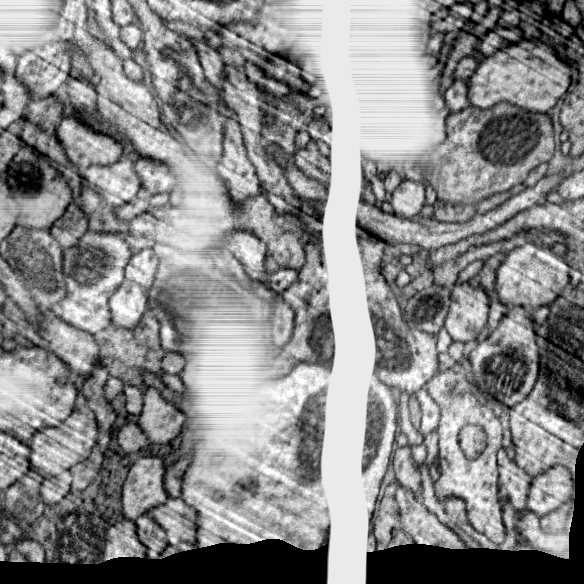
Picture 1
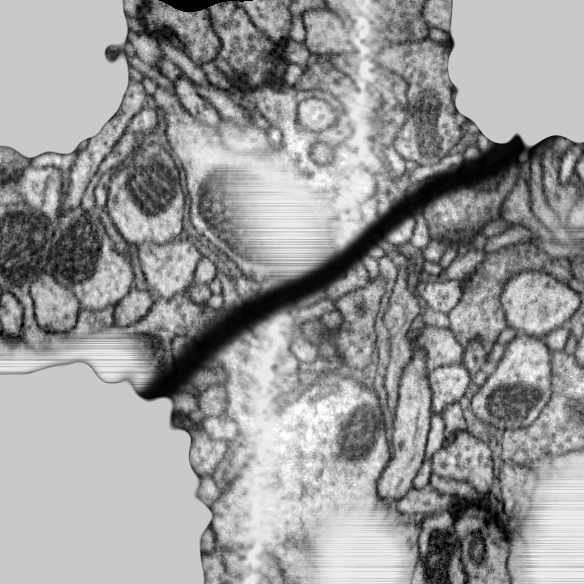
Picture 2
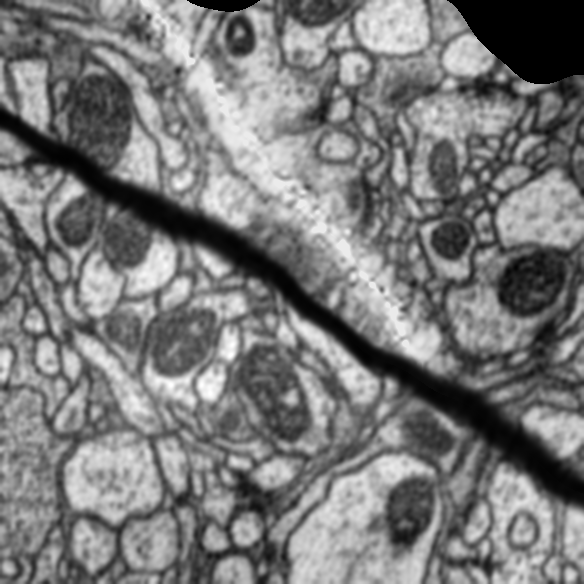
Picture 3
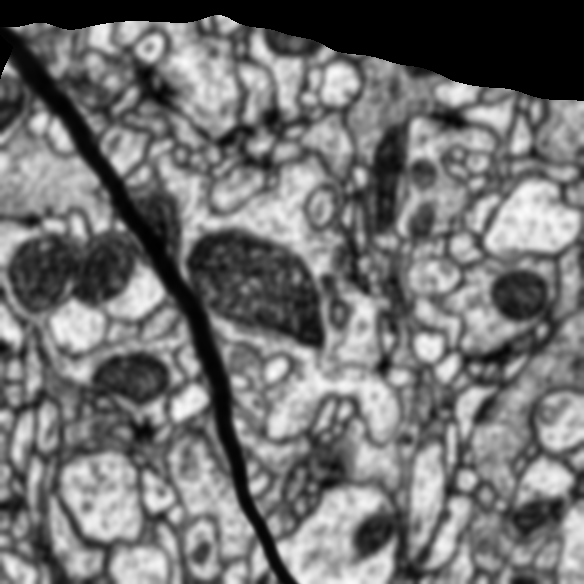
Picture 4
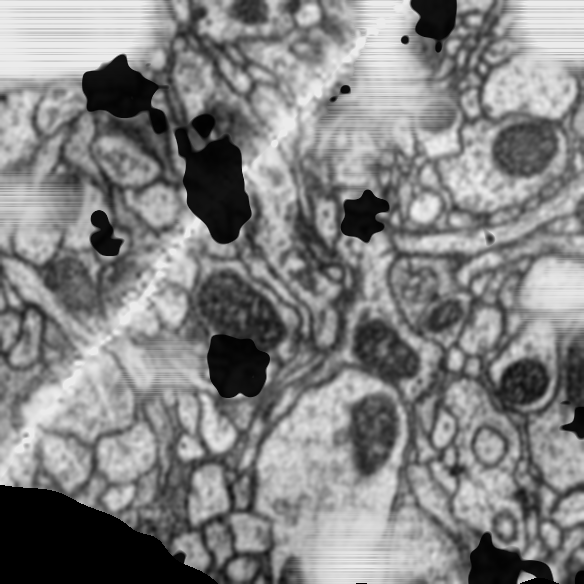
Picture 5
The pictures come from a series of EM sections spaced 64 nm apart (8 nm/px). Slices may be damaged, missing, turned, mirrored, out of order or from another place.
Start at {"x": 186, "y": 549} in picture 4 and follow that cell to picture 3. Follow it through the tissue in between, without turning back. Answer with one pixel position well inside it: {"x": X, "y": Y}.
{"x": 215, "y": 542}

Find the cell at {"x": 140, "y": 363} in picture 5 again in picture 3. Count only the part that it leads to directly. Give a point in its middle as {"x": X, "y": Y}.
{"x": 173, "y": 460}

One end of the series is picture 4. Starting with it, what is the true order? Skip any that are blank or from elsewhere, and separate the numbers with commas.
4, 2, 3, 5, 1

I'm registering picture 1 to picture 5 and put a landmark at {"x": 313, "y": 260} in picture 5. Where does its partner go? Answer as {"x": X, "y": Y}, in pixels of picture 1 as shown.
{"x": 274, "y": 251}

